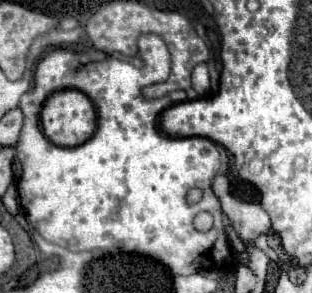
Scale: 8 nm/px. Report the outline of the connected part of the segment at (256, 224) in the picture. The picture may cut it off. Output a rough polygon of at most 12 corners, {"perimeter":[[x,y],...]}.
{"perimeter":[[227,174],[211,188],[243,240],[251,242],[271,226],[257,204],[231,194]]}

